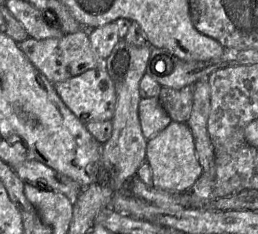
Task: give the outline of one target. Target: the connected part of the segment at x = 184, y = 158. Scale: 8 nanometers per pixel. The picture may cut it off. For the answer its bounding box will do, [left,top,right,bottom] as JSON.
[146,123,202,193]

